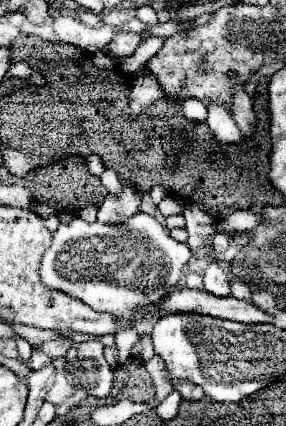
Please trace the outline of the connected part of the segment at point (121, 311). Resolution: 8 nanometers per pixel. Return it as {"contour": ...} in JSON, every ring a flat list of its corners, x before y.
{"contour":[[137,212,129,222,115,226,101,222,89,224,81,218,73,218,61,224,53,236,53,244,41,262,41,278,43,284,83,300,95,312,107,312,125,320,125,328,117,328,113,334,119,360,125,360,139,340,131,324,135,312,161,302,183,278,183,266,191,256,187,244,175,242,167,230,145,212]]}

